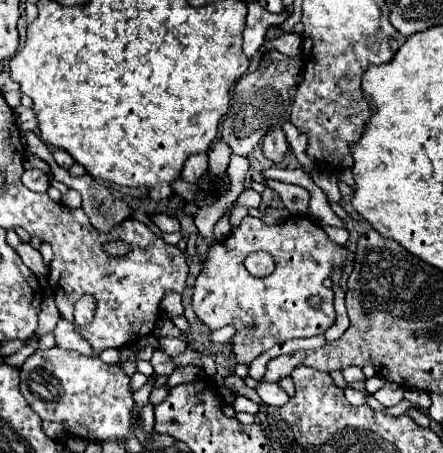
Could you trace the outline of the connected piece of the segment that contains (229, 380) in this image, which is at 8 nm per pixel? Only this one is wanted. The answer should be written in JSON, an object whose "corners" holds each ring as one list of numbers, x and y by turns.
{"corners":[[235,374,225,378,223,387,233,391,237,395,245,396,247,399,255,401,255,403,261,403,257,391,251,389,251,387,247,387,243,379]]}

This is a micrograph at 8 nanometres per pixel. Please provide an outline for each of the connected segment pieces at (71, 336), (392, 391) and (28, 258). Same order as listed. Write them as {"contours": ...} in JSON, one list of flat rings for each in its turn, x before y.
{"contours":[[[59,319,57,327,53,329,53,335,55,335,55,343,63,349,75,349,77,353,83,353,83,355,91,355,91,345,81,337,77,335,75,331,75,325,65,321,65,319]],[[385,383,385,387,379,389,373,397,375,397,383,407,393,407,393,405,397,405,399,401,403,401,403,387,399,387,397,383]],[[7,231,7,243,19,253,23,263,25,263,35,275,41,275,41,273,47,271,47,265,43,263,41,253,35,251,29,243,23,243,23,241,17,237,15,231]]]}

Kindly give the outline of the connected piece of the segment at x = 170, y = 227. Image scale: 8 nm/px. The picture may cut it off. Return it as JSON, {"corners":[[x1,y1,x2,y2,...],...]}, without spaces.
{"corners":[[151,213,149,219,151,219,151,223,155,227,159,227,161,231,167,231,167,233,181,229,181,225,179,225,179,221,175,217,169,217,169,215,163,215,163,213]]}

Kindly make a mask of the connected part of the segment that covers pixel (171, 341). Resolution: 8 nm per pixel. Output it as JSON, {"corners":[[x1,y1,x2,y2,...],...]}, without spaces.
{"corners":[[158,337,159,349,167,353,171,357,176,357,183,353,187,346,186,343,180,339,171,337]]}

